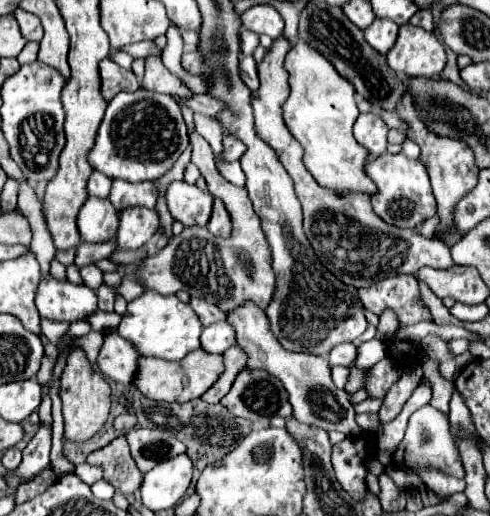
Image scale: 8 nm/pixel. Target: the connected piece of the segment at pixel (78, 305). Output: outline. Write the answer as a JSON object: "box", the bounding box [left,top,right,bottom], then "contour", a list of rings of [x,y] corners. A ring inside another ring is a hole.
{"box":[35,274,97,322],"contour":[[[49,274],[41,276],[35,304],[43,318],[75,322],[97,310],[97,294],[85,284],[57,280]]]}

